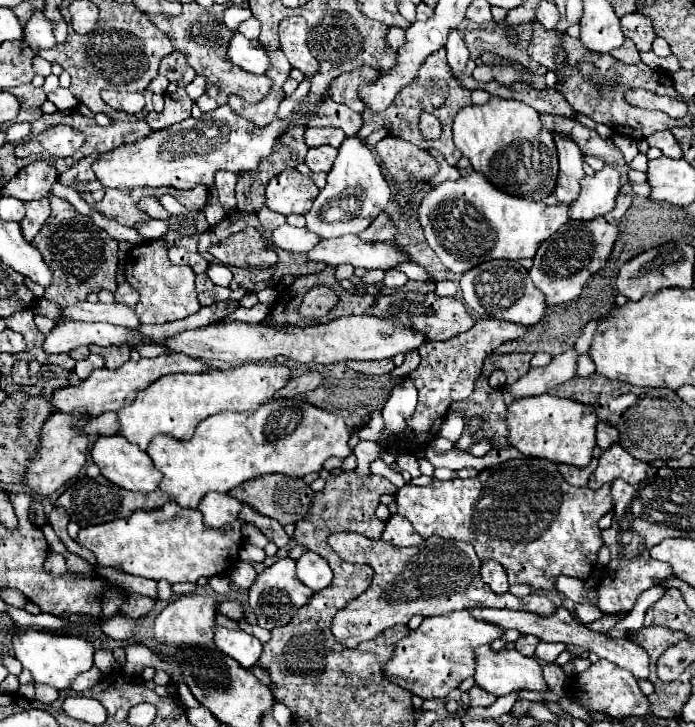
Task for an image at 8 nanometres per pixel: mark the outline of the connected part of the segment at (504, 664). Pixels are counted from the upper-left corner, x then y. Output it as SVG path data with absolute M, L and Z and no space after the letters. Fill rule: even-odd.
M479 646L475 648L475 682L483 690L487 690L493 696L505 696L513 690L537 690L537 692L547 692L547 684L541 674L541 664L535 658L527 658L517 650L493 650L491 646Z

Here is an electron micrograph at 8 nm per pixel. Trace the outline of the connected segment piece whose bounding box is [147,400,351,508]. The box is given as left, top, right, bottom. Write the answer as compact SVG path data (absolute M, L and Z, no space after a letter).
M269 400L267 404L261 404L255 412L219 412L215 416L205 418L191 440L175 440L171 436L155 436L151 440L147 454L155 462L157 470L163 474L163 480L159 482L159 490L167 492L179 506L183 508L197 508L201 498L207 492L229 492L231 488L239 486L245 480L263 476L263 474L285 474L303 478L311 472L321 472L327 458L347 458L351 454L351 448L347 446L349 430L341 416L333 412L325 412L321 408L315 408L311 404L299 402L291 404L291 400Z

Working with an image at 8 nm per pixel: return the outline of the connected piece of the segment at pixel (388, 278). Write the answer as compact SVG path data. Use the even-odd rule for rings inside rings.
M389 270L389 272L385 272L383 284L389 286L389 288L399 288L399 286L403 286L407 280L409 280L409 278L407 278L403 272L399 272L399 270Z

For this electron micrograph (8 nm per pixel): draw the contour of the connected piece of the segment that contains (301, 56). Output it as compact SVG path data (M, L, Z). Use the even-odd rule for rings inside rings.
M299 16L285 18L279 26L279 38L281 50L285 52L293 68L299 68L305 76L313 76L319 64L307 48L307 22Z

